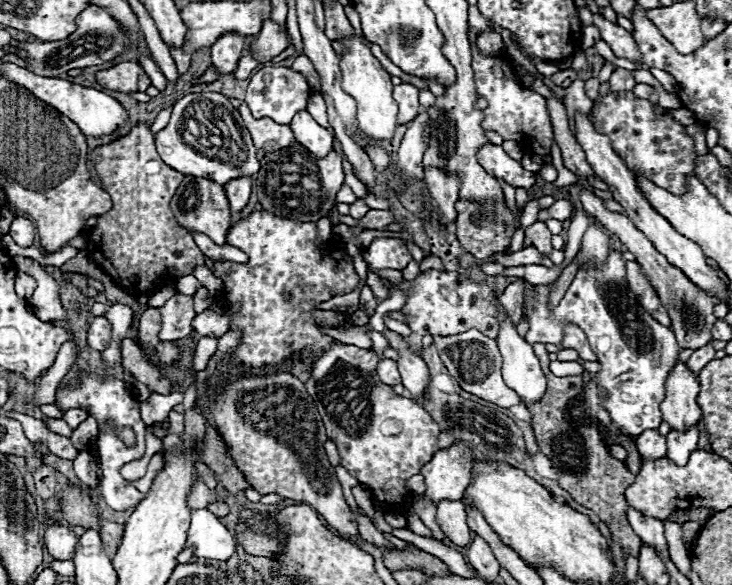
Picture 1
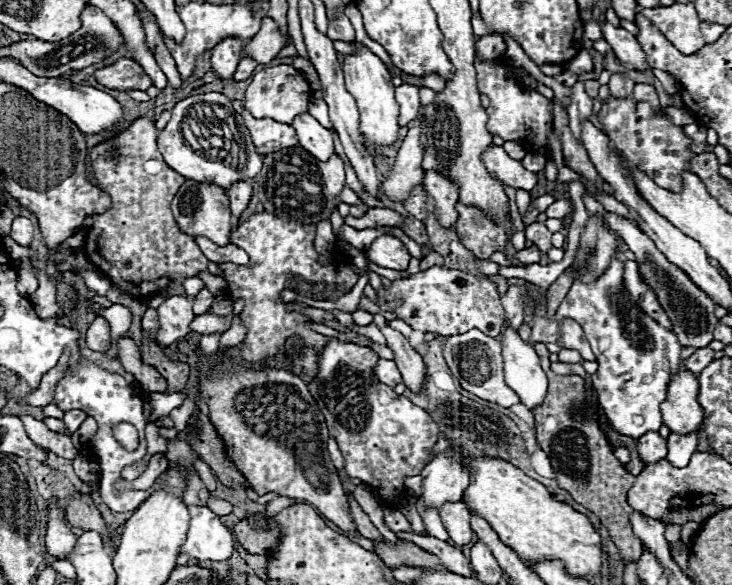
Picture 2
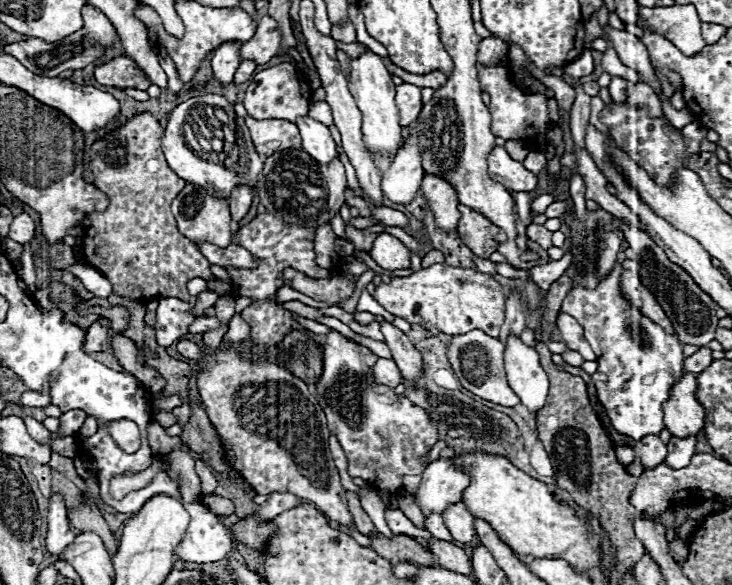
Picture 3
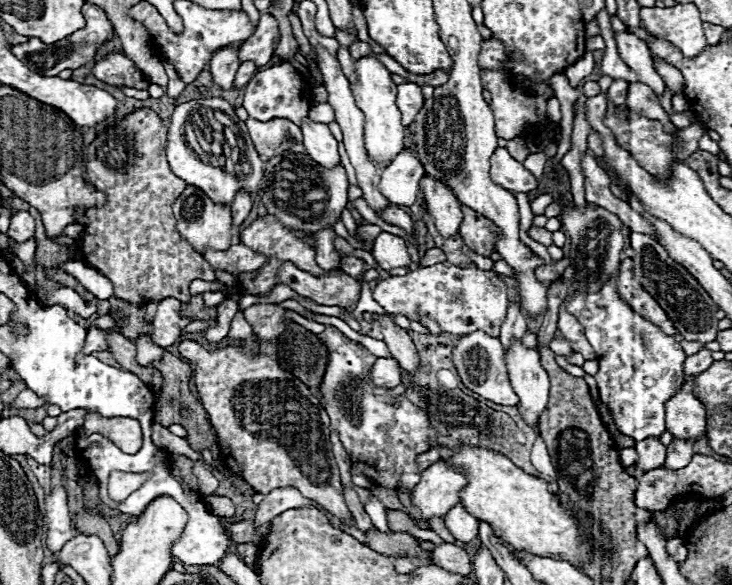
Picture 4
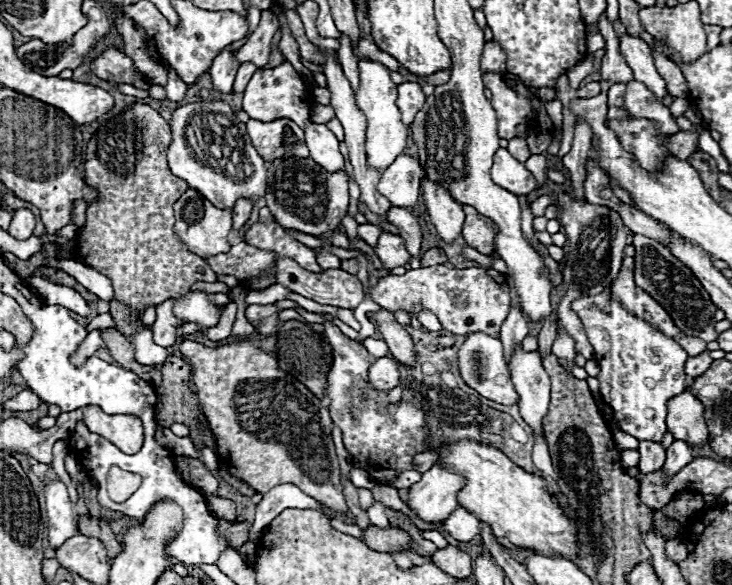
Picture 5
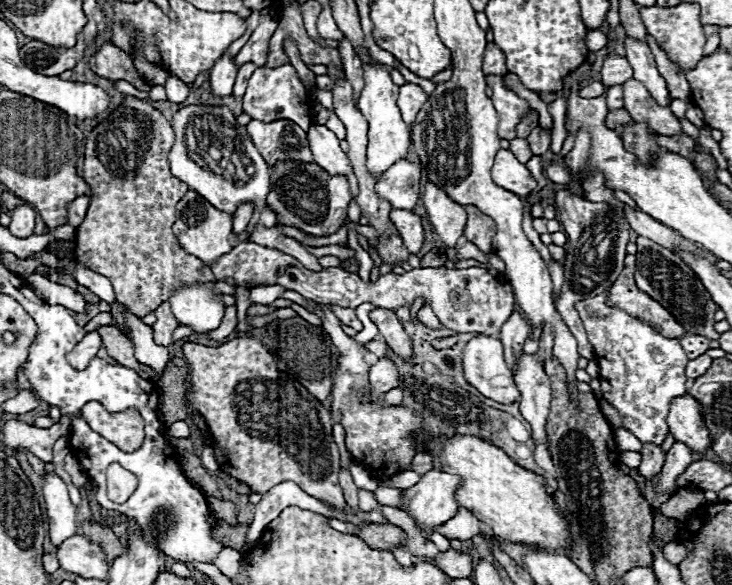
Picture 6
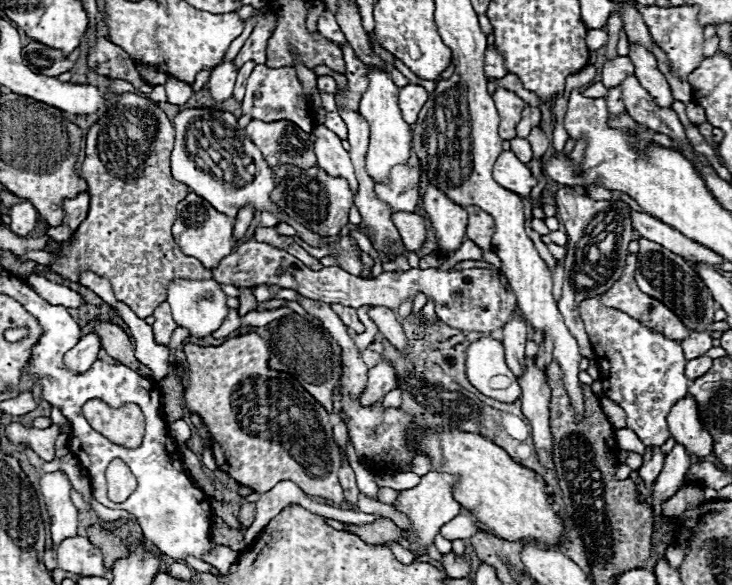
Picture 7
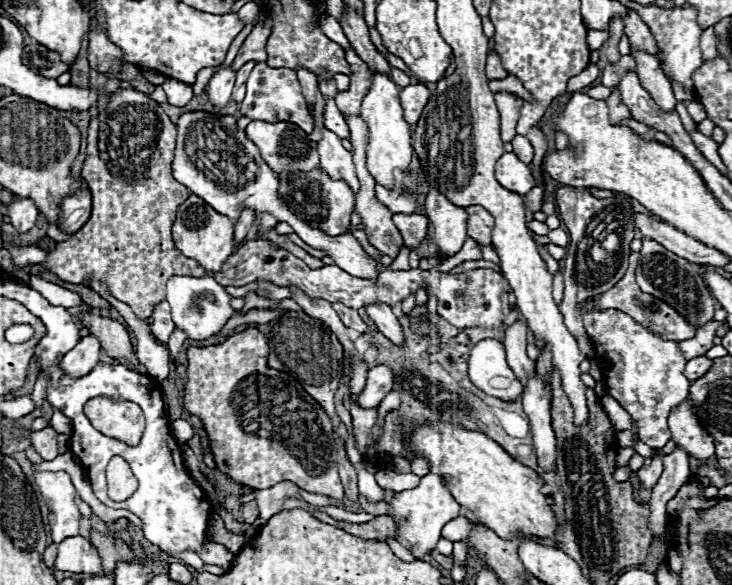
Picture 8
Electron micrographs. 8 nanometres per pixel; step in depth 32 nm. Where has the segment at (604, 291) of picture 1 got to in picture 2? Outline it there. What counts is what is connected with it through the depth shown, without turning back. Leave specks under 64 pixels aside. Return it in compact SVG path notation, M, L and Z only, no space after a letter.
M614 258L610 268L594 284L574 282L552 320L544 320L546 290L542 290L542 300L532 306L532 342L560 342L560 320L564 316L574 318L584 328L584 334L600 364L600 376L592 376L600 406L604 408L614 430L638 440L638 436L644 436L646 432L658 432L662 426L660 404L666 400L668 384L672 376L678 374L682 364L682 346L678 344L674 332L658 326L640 308L632 310L632 300L622 286L622 274L624 264Z

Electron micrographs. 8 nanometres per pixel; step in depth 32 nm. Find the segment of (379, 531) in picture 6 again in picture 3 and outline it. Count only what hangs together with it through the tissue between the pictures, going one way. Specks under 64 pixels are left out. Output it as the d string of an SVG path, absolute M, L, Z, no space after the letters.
M374 534L370 536L370 548L376 550L386 560L390 560L392 564L408 560L420 566L438 566L436 556L424 550L412 536L406 534L394 534L394 538L386 538L384 534Z

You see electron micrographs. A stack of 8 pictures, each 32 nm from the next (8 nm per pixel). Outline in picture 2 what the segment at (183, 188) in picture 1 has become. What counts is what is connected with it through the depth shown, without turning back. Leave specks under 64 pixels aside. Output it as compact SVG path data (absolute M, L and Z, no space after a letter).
M186 180L184 186L178 190L178 194L172 200L172 212L182 228L192 238L206 236L218 246L226 246L230 242L230 206L228 206L228 196L218 188L210 184L200 184L194 180Z

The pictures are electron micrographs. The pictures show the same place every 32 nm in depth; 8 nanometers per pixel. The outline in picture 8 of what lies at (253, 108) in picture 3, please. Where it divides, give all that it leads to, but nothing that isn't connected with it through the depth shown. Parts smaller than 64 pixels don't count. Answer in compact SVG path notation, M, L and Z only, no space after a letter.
M258 62L254 70L248 76L246 82L246 98L240 104L242 116L248 116L250 120L264 120L270 124L278 122L292 122L300 126L304 132L312 132L312 116L306 108L306 100L300 90L300 82L296 78L296 72L290 68L270 68L266 62Z

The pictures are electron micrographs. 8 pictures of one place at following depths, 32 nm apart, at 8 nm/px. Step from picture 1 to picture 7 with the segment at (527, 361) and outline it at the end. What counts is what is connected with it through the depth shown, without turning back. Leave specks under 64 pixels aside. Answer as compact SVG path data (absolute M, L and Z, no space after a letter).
M530 360L526 372L518 378L522 388L522 412L532 426L534 446L548 452L552 458L552 432L550 432L550 386L544 372L538 370L534 360Z

